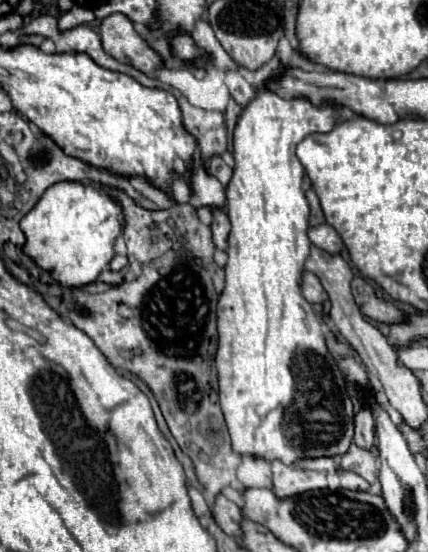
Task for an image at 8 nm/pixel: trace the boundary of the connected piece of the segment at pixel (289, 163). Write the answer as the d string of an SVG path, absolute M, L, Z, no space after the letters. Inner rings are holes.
M260 86L256 98L242 110L242 116L236 124L234 130L234 176L226 188L226 202L228 202L228 216L232 222L232 230L228 236L228 262L226 262L226 288L220 294L218 300L218 352L216 352L216 368L218 368L218 378L220 378L220 406L222 414L232 438L232 448L236 454L244 456L250 454L254 458L262 458L266 462L272 460L282 460L284 464L294 464L296 460L302 458L322 458L322 456L344 456L352 444L354 438L354 406L346 390L346 380L340 372L340 368L332 368L332 358L326 348L326 340L322 334L322 324L312 308L312 304L302 296L302 274L304 274L304 262L310 256L310 238L308 238L308 200L302 190L302 180L304 180L304 166L300 164L296 156L296 144L302 142L310 134L318 132L330 132L334 128L334 118L336 118L338 108L336 106L322 106L316 108L304 98L294 98L294 100L282 100L278 94L266 90Z

